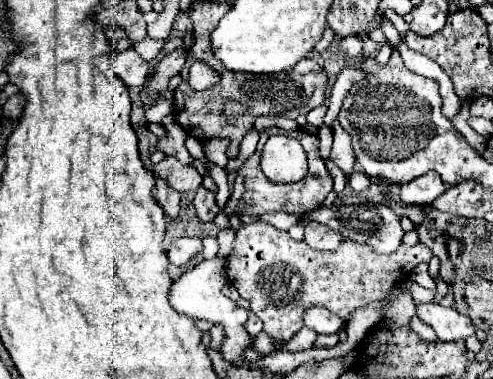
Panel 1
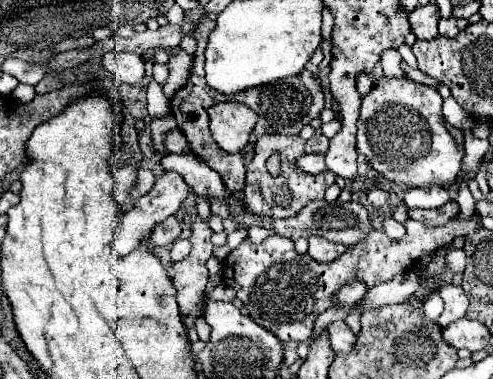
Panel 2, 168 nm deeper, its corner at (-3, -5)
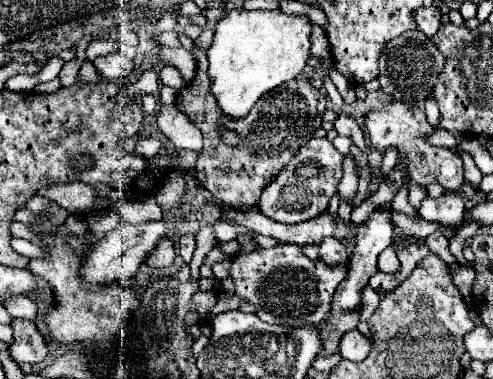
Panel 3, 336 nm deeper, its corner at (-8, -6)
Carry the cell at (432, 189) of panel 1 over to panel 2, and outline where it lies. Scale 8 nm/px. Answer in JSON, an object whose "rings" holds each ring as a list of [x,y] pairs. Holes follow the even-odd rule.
{"rings":[[[415,187],[415,189],[409,189],[403,197],[405,205],[409,209],[439,209],[443,207],[447,201],[451,199],[449,191],[443,189],[443,187]]]}

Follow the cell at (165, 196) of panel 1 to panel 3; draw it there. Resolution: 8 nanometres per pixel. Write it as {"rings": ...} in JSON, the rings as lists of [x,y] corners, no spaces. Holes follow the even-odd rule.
{"rings":[[[161,239],[156,248],[148,254],[146,262],[150,266],[156,266],[156,268],[166,268],[166,266],[172,266],[175,258],[176,250],[174,243],[169,239]]]}

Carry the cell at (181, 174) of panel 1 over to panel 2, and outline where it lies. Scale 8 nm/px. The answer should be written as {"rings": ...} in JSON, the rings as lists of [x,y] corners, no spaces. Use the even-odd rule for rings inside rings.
{"rings":[[[173,171],[163,173],[163,175],[155,181],[153,189],[151,189],[147,195],[143,195],[141,199],[137,199],[135,207],[133,207],[127,215],[121,217],[121,221],[119,221],[119,231],[117,231],[115,241],[113,241],[113,253],[119,255],[119,257],[125,257],[125,255],[129,255],[131,251],[135,251],[135,249],[143,243],[143,239],[147,239],[147,237],[151,235],[151,231],[153,231],[159,223],[163,223],[167,217],[171,217],[171,215],[177,213],[181,201],[187,197],[187,193],[189,193],[189,187],[187,187],[187,183],[183,181],[183,177],[181,177],[179,173],[173,173]]]}

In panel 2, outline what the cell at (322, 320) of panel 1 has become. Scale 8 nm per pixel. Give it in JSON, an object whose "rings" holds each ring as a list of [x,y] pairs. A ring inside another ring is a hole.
{"rings":[[[335,321],[327,329],[331,335],[331,347],[335,347],[335,353],[349,353],[353,349],[357,337],[343,321]]]}

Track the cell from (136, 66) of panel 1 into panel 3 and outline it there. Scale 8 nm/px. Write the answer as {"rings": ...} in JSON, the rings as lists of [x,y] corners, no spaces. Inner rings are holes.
{"rings":[[[110,52],[104,56],[98,56],[94,60],[96,70],[108,78],[108,80],[118,80],[118,78],[126,78],[132,70],[134,70],[134,62],[128,60],[124,54],[120,52]]]}

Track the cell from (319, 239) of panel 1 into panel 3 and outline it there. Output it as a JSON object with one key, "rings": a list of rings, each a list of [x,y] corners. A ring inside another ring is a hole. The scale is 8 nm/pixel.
{"rings":[[[328,238],[320,244],[320,256],[318,258],[324,260],[326,264],[342,264],[348,260],[346,246],[336,238]]]}

